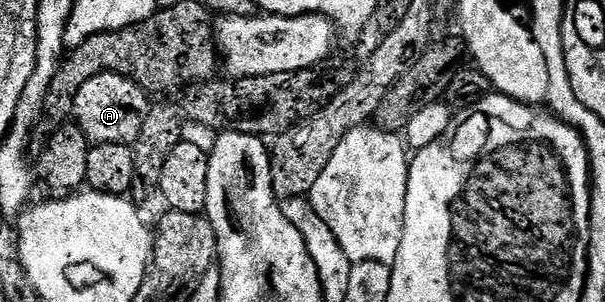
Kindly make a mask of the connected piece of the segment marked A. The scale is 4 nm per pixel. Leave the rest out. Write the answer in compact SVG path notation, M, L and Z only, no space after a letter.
M100 74L91 76L83 88L79 88L79 96L75 96L72 117L75 124L89 137L90 143L132 144L143 129L143 120L147 120L147 112L151 105L150 95L141 86L127 81L118 74Z

